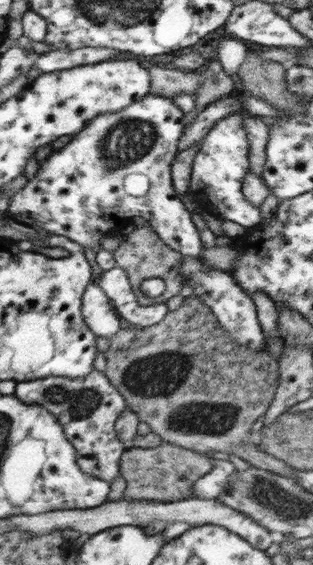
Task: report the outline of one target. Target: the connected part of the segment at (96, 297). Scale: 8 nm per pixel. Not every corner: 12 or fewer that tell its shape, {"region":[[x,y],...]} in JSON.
{"region":[[92,283],[84,316],[98,336],[110,339],[124,324],[112,299]]}

